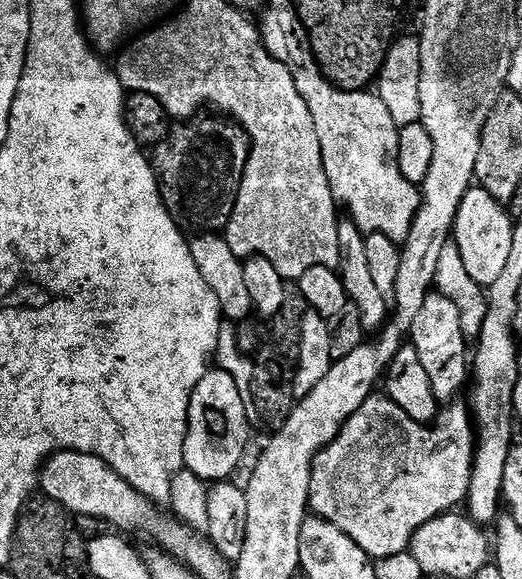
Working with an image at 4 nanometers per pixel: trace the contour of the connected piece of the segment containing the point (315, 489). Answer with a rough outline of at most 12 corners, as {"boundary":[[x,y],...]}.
{"boundary":[[368,396],[313,460],[312,515],[374,561],[466,503],[475,423]]}

